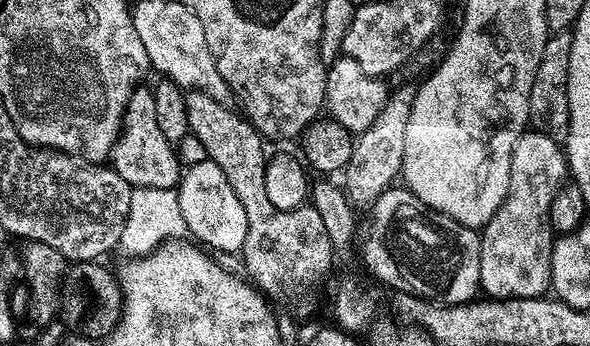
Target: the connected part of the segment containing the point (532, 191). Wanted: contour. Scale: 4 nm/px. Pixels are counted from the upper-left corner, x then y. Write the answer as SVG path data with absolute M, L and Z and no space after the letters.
M542 130L531 131L524 131L513 150L505 202L481 229L479 286L492 300L547 296L551 286L553 233L549 206L568 179L569 169L564 145Z

